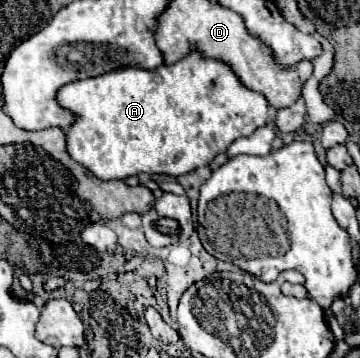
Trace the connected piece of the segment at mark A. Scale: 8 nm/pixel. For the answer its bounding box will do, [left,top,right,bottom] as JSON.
[57,47,269,181]

